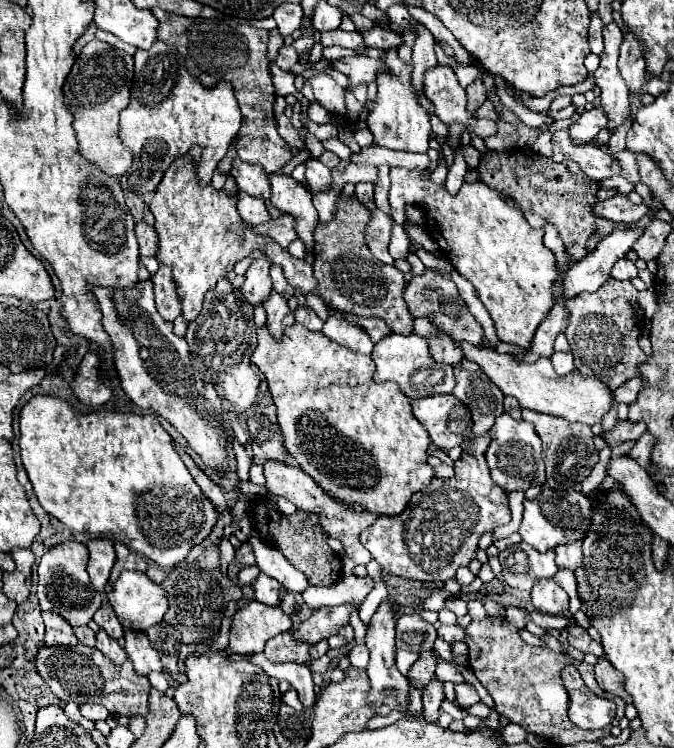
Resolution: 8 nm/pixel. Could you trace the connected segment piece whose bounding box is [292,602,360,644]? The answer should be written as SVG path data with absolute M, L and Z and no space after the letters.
M356 602L320 608L306 622L302 622L300 628L292 630L292 634L294 634L294 638L298 638L302 642L316 644L332 634L338 634L348 624L350 614L356 612L358 608L360 608L360 604L356 604Z

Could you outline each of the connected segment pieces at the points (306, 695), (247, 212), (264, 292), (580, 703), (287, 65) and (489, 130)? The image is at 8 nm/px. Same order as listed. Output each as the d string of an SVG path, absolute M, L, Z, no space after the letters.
M230 654L230 660L240 661L242 659L250 659L256 664L260 664L270 676L276 676L276 680L288 680L300 696L300 702L304 706L304 710L312 710L314 702L316 702L316 694L314 694L314 682L312 682L312 674L306 666L296 666L296 664L272 664L270 660L264 658L264 654Z
M238 194L238 212L242 214L242 220L246 220L250 226L258 226L264 222L270 222L272 216L266 208L266 204L260 198L250 198L248 194Z
M258 258L250 264L246 272L246 280L242 284L242 294L250 304L260 304L268 298L272 290L272 280L270 280L270 262L266 258Z
M576 666L562 668L562 682L570 696L568 716L574 726L582 730L606 728L616 716L616 704L612 700L596 696L580 678Z
M282 46L274 62L276 62L282 70L290 70L290 68L298 62L298 54L296 54L296 50L294 50L292 46Z
M474 118L472 124L470 124L470 128L468 128L468 132L470 134L476 134L476 136L480 136L484 140L484 138L496 134L496 122L490 120L490 118L482 118L482 120L476 120Z

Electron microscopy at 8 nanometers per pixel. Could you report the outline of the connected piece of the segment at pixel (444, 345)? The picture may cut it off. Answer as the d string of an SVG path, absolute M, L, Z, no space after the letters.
M438 330L436 338L428 338L430 344L430 354L436 362L444 362L450 366L462 366L462 350L458 350L456 346L452 346L450 336L446 336L442 330Z

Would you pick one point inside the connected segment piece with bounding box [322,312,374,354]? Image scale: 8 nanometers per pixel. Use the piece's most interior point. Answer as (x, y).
(338, 327)

